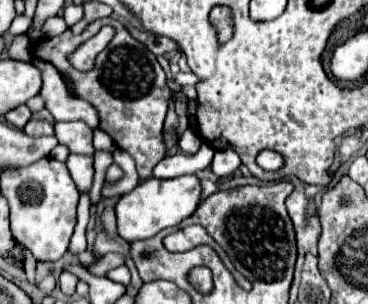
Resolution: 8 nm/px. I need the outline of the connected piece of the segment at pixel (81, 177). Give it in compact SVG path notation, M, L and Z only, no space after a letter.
M70 155L68 161L68 171L76 183L76 189L80 193L90 193L92 187L92 177L94 177L94 169L92 169L92 157L86 155Z

